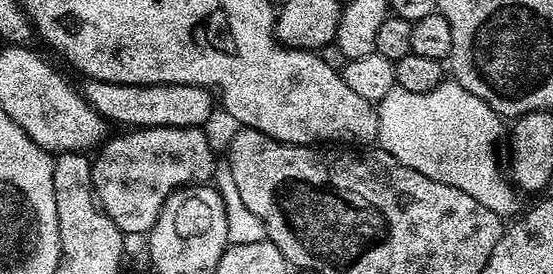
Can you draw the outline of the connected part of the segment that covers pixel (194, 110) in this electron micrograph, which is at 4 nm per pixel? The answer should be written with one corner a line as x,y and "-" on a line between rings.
88,79
83,93
86,100
99,112
106,123
118,122
121,128
198,128
213,114
215,98
203,86
191,84
115,84
103,80

